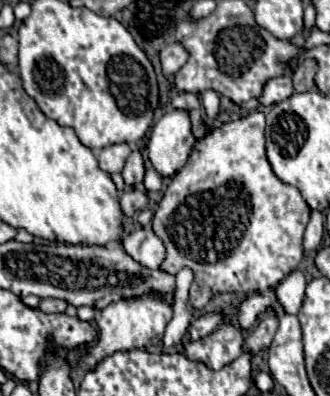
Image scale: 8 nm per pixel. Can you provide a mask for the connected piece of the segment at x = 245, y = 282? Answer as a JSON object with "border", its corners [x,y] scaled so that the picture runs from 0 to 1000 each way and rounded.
{"border":[[[758,283],[752,293],[739,298],[721,298],[709,308],[685,308],[673,313],[667,323],[642,323],[636,333],[618,338],[618,348],[600,348],[582,384],[576,384],[576,399],[570,409],[558,414],[558,424],[545,434],[527,439],[527,449],[515,455],[485,515],[479,515],[479,530],[467,535],[467,551],[461,551],[461,576],[467,576],[467,591],[497,611],[497,626],[503,626],[503,652],[497,662],[485,667],[485,682],[509,687],[509,692],[533,692],[545,687],[552,677],[576,677],[588,687],[588,707],[582,707],[582,722],[576,722],[576,747],[570,747],[570,773],[582,773],[582,783],[612,783],[655,742],[673,742],[673,737],[794,737],[806,742],[818,727],[830,727],[855,702],[867,702],[879,687],[891,687],[915,657],[915,596],[921,596],[921,576],[939,556],[939,525],[933,515],[921,510],[921,500],[909,495],[903,475],[879,470],[879,465],[861,465],[830,434],[824,434],[824,419],[806,399],[806,369],[800,369],[800,288],[794,283]]]}

